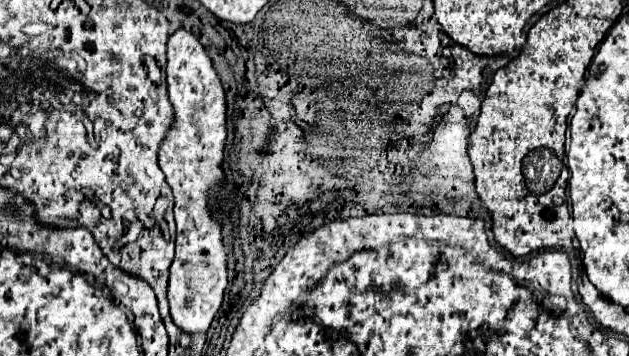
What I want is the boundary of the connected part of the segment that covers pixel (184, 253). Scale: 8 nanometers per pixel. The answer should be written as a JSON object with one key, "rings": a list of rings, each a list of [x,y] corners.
{"rings":[[[177,30],[167,42],[167,90],[175,108],[175,124],[159,150],[159,166],[175,194],[177,252],[171,264],[169,306],[175,326],[187,334],[205,334],[219,312],[227,288],[227,248],[223,244],[223,224],[209,208],[211,188],[225,186],[221,162],[225,158],[225,88],[213,62],[199,42],[187,30]]]}

